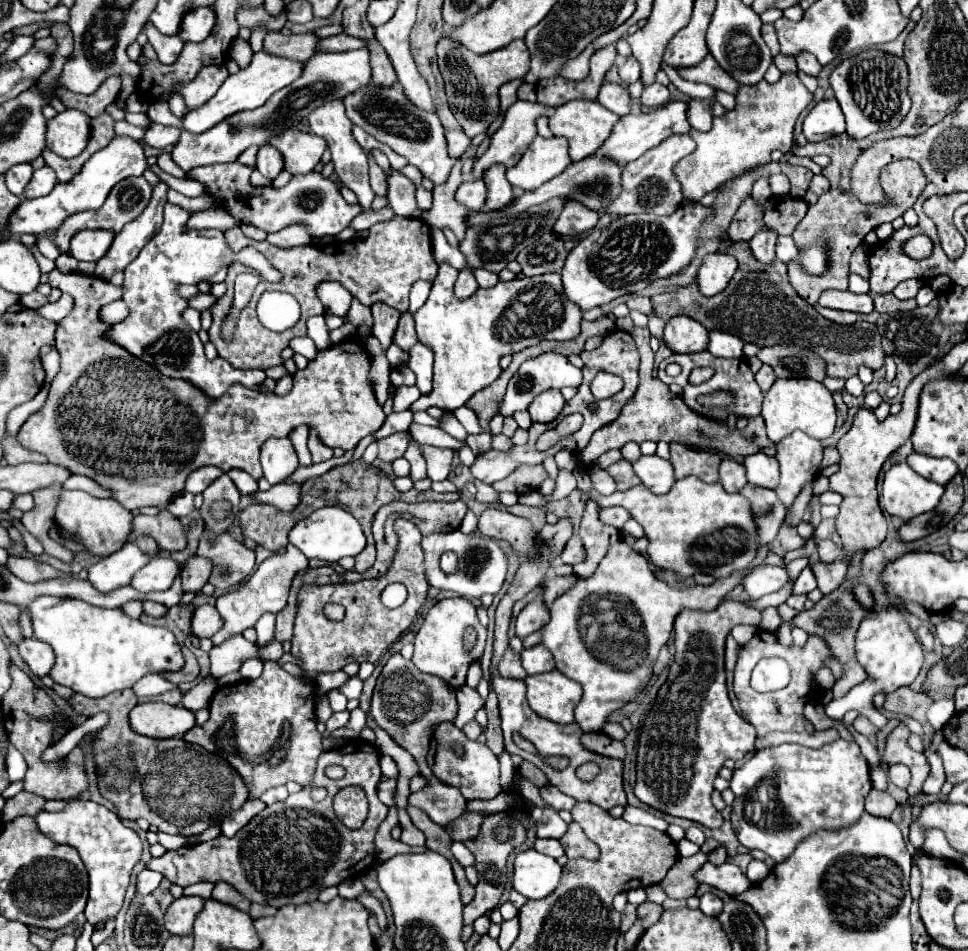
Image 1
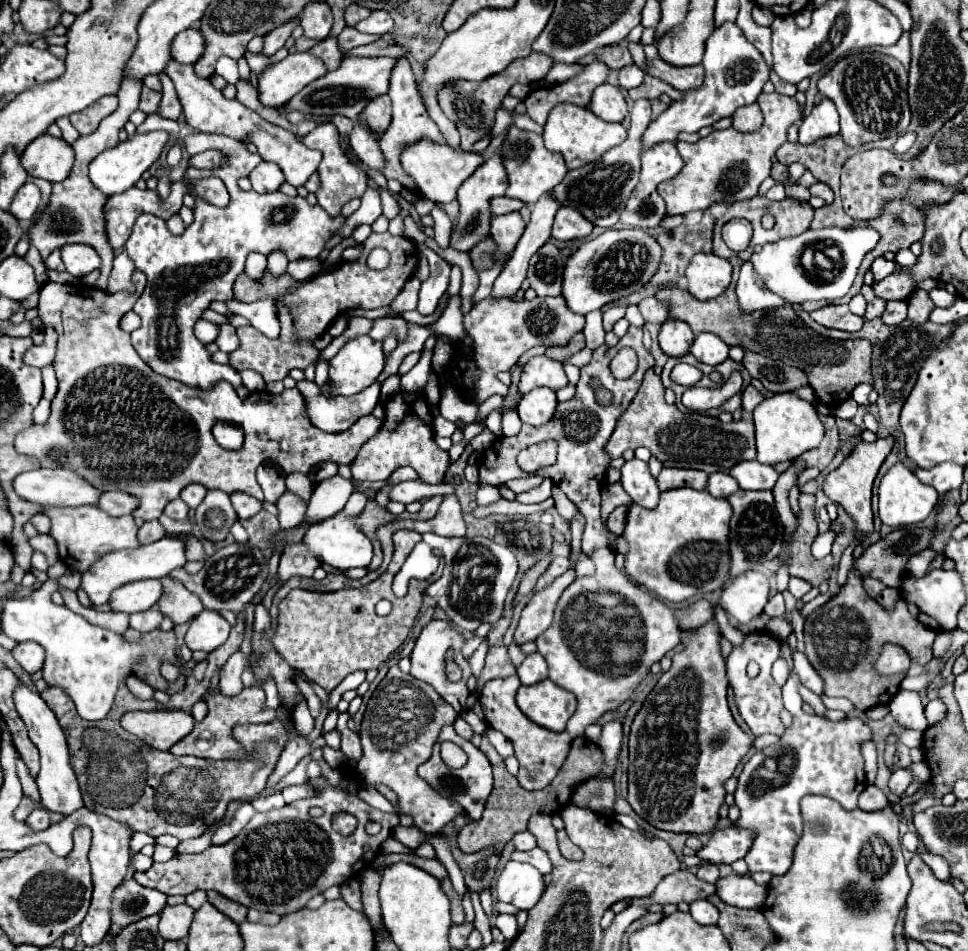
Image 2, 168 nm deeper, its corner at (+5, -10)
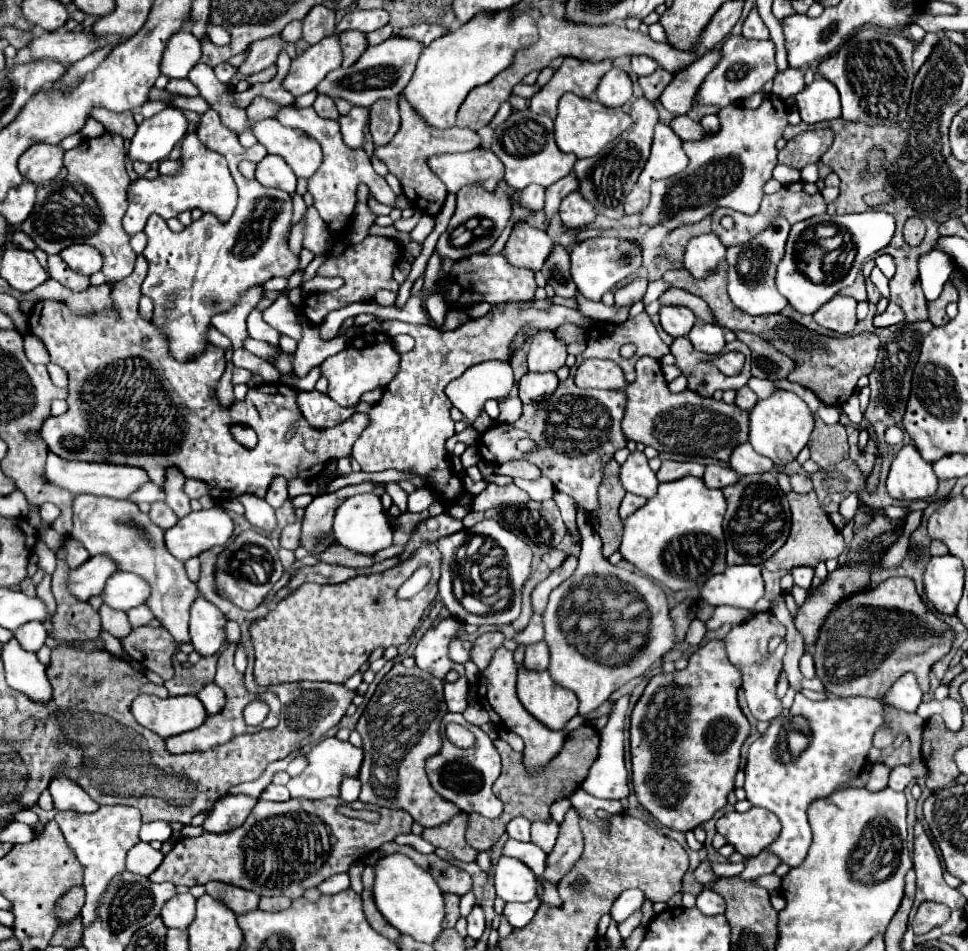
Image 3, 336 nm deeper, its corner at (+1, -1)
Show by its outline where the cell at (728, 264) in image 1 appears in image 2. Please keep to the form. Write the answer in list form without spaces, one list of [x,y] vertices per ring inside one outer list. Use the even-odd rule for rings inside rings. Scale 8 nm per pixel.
[[[694,254],[688,268],[686,268],[686,280],[688,280],[688,292],[698,300],[716,298],[722,294],[732,276],[732,264],[716,254]]]

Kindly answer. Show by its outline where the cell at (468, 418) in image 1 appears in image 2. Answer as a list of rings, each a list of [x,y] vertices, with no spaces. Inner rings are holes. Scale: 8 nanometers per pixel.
[[[534,356],[526,362],[522,368],[522,378],[518,384],[520,394],[526,394],[528,390],[536,386],[548,386],[552,390],[560,390],[568,384],[568,378],[564,374],[564,366],[556,360],[544,358],[544,356]]]

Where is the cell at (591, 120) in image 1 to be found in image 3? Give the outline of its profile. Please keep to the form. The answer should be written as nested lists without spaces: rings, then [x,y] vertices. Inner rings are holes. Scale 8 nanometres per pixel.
[[[564,93],[564,97],[560,97],[558,101],[558,117],[554,119],[554,137],[562,153],[574,153],[578,159],[584,159],[598,155],[610,141],[620,137],[620,133],[624,133],[628,125],[632,125],[628,113],[604,107],[598,101],[576,97],[574,93]]]

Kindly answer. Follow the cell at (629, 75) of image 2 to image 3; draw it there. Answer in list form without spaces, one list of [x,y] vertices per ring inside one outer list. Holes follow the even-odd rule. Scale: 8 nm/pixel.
[[[634,55],[630,63],[632,63],[632,71],[634,71],[638,77],[650,75],[650,73],[654,73],[654,71],[658,69],[656,61],[652,61],[652,59],[646,57],[646,55]]]

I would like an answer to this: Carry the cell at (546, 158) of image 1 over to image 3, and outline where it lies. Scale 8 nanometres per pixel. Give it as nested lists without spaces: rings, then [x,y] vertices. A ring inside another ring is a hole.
[[[512,111],[512,115],[494,131],[494,141],[490,147],[506,167],[506,183],[522,191],[530,183],[548,187],[558,179],[572,173],[576,155],[562,153],[554,143],[554,123],[550,117],[536,115],[532,111]]]

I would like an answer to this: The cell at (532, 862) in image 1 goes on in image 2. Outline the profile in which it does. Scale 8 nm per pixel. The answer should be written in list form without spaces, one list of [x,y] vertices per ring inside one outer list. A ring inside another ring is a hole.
[[[508,862],[498,876],[496,898],[516,906],[518,910],[530,910],[540,900],[544,888],[544,878],[534,866]]]

